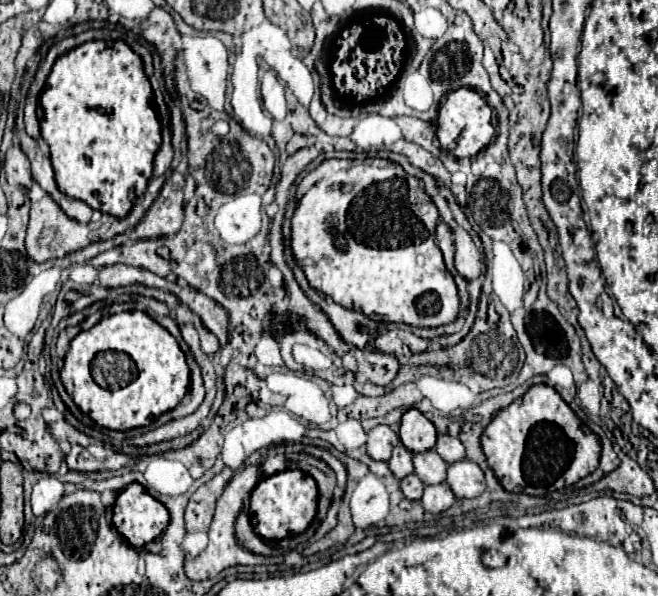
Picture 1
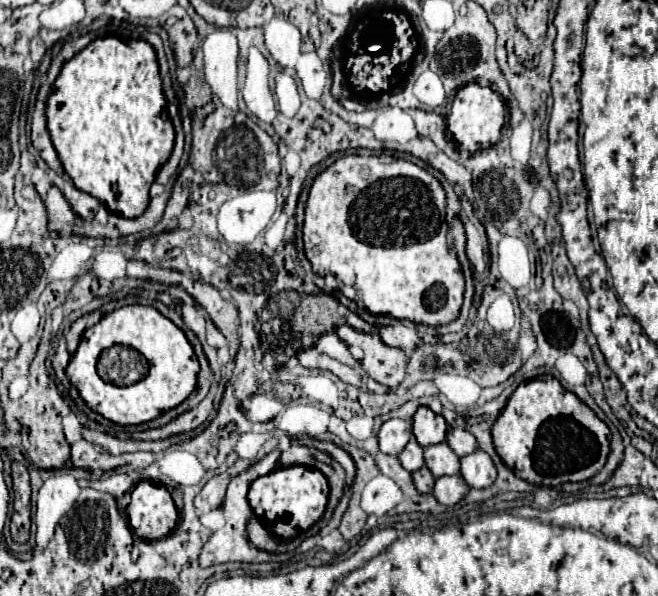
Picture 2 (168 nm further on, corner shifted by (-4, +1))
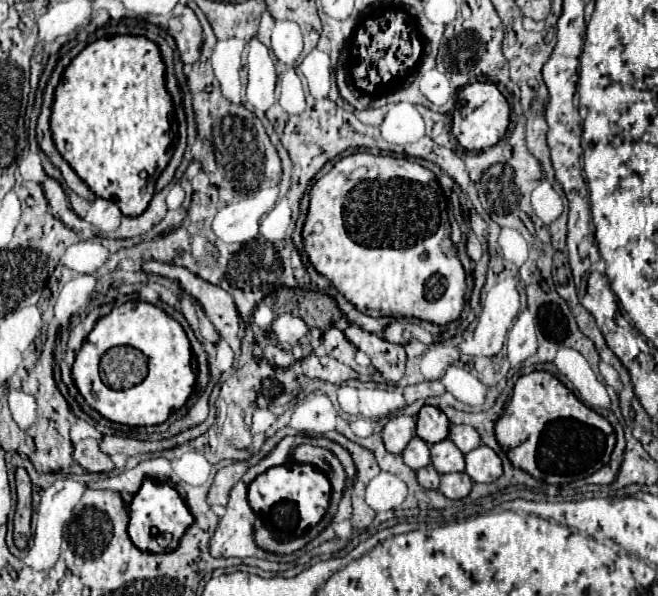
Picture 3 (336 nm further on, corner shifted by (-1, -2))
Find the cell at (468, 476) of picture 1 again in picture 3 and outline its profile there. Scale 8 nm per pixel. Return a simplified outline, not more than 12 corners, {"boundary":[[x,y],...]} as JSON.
{"boundary":[[487,445],[465,455],[467,475],[491,483],[503,473],[501,457]]}

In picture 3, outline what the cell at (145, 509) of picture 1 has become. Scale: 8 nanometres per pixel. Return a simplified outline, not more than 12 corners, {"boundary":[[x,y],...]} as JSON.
{"boundary":[[145,479],[129,537],[141,551],[177,549],[193,515],[169,483]]}

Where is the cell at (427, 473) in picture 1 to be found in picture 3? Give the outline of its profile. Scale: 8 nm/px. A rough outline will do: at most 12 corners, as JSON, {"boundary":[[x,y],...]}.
{"boundary":[[449,439],[431,445],[441,475],[465,471],[465,455]]}

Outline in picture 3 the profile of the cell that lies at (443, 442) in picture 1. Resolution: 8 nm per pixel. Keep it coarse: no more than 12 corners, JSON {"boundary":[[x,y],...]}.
{"boundary":[[451,425],[449,439],[469,453],[481,445],[471,425]]}

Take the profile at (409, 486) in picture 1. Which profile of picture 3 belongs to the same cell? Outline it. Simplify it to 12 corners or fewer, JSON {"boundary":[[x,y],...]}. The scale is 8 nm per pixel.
{"boundary":[[433,465],[417,471],[423,489],[437,489],[441,475]]}

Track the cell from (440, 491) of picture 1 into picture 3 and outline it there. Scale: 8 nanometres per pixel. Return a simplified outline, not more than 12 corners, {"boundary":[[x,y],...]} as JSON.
{"boundary":[[467,473],[441,475],[439,493],[449,499],[469,495]]}

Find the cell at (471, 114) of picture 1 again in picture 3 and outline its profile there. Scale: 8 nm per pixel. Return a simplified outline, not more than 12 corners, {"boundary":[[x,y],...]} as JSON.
{"boundary":[[491,81],[461,89],[453,135],[463,149],[493,147],[511,107]]}

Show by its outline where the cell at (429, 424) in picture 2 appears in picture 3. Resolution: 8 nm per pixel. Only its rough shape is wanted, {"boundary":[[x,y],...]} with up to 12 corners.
{"boundary":[[431,405],[417,415],[417,435],[427,443],[449,437],[447,415]]}

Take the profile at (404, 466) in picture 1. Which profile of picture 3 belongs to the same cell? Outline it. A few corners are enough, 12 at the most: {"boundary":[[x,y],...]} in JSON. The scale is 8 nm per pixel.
{"boundary":[[413,437],[403,449],[403,459],[411,469],[431,463],[429,445]]}

